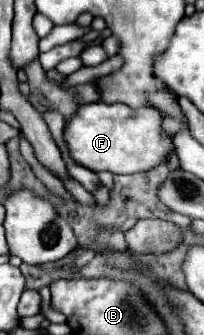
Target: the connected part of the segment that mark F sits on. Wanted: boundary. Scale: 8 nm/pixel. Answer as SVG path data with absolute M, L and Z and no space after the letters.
M86 103L76 109L64 127L70 157L90 171L138 173L166 161L172 141L162 135L160 115L156 109L130 109L124 103Z

